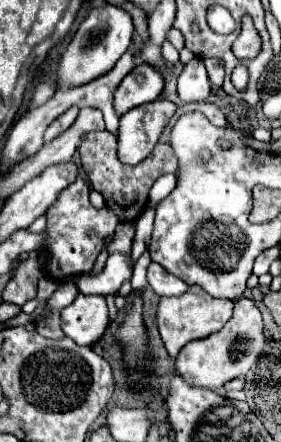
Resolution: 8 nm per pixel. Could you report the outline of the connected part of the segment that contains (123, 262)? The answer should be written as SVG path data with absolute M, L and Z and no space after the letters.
M109 253L105 267L97 275L81 275L75 279L77 291L83 295L117 295L121 285L131 279L133 261L129 255L123 253Z

